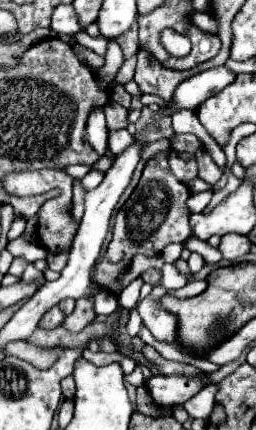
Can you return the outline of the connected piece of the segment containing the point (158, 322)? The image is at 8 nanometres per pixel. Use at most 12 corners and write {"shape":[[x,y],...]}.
{"shape":[[155,286],[139,302],[143,324],[157,340],[177,344],[177,322],[159,306],[159,294]]}

